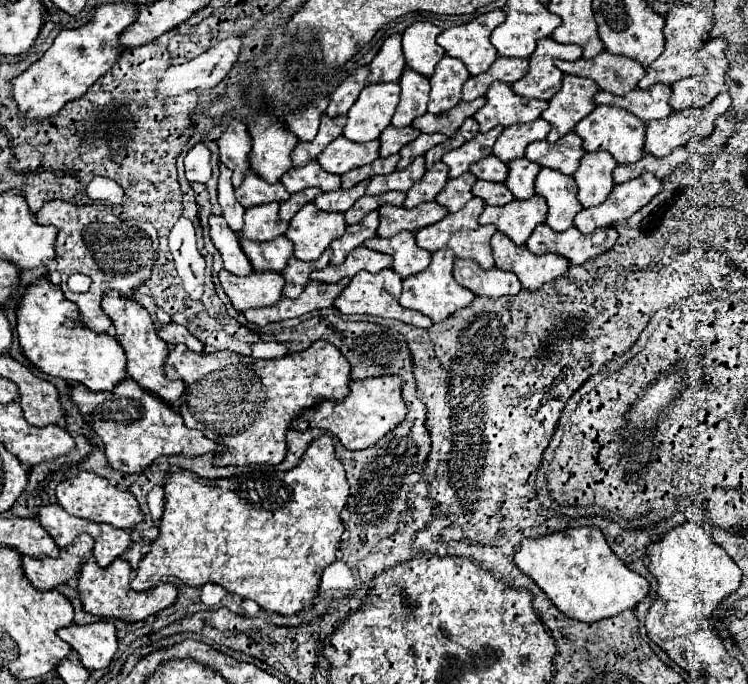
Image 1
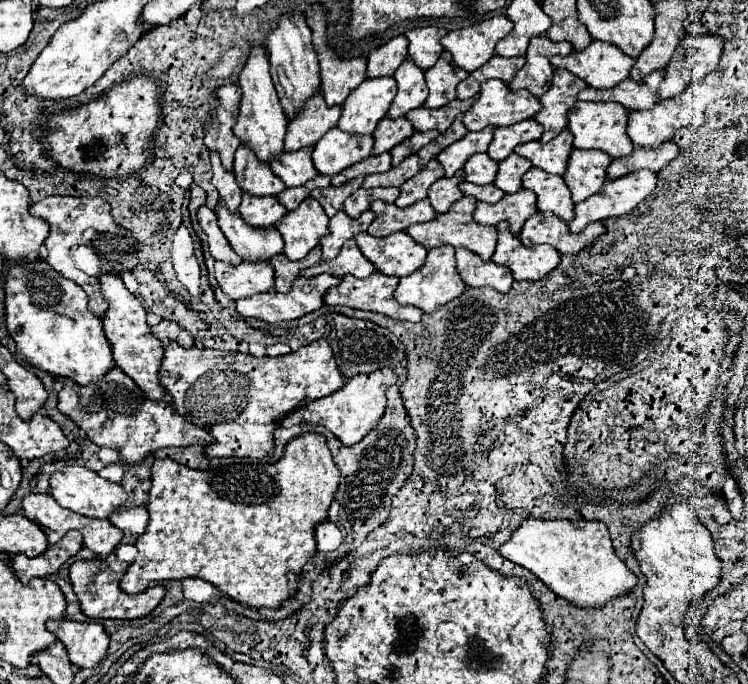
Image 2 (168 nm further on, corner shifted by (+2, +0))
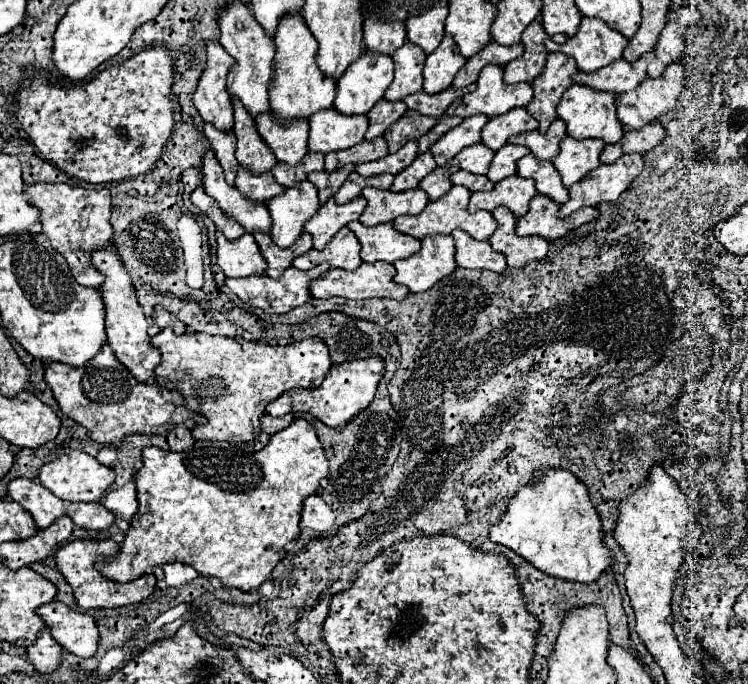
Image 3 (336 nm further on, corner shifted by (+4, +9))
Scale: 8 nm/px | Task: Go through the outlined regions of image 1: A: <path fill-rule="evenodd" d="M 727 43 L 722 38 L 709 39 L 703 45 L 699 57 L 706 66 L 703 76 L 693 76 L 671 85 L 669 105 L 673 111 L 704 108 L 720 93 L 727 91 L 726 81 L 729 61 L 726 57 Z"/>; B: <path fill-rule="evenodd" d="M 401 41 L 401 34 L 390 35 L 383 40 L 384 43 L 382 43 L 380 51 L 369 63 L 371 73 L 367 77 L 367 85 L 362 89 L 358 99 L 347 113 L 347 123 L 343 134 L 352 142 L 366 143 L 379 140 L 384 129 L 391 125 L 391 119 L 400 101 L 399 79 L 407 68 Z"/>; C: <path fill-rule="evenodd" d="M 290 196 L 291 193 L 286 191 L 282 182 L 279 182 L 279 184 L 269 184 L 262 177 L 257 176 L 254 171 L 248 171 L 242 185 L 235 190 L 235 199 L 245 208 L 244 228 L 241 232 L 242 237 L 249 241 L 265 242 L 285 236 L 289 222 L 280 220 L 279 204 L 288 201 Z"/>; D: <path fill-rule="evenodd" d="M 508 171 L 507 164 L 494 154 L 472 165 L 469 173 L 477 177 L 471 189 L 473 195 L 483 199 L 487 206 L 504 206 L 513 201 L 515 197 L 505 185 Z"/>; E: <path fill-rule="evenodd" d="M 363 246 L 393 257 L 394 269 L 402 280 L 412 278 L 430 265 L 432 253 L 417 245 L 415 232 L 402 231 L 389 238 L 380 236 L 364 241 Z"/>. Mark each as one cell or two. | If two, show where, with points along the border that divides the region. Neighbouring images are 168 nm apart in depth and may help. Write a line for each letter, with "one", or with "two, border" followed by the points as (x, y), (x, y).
A: one
B: two, border (398, 82), (383, 81), (367, 84)
C: two, border (278, 204), (272, 201), (256, 204), (245, 209)
D: two, border (477, 180), (482, 178), (504, 183)
E: one

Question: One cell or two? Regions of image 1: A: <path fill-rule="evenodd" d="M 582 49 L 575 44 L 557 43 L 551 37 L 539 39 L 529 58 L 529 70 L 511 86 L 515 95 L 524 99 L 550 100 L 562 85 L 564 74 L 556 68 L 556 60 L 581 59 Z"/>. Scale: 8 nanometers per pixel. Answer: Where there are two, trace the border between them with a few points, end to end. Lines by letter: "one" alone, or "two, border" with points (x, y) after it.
A: one

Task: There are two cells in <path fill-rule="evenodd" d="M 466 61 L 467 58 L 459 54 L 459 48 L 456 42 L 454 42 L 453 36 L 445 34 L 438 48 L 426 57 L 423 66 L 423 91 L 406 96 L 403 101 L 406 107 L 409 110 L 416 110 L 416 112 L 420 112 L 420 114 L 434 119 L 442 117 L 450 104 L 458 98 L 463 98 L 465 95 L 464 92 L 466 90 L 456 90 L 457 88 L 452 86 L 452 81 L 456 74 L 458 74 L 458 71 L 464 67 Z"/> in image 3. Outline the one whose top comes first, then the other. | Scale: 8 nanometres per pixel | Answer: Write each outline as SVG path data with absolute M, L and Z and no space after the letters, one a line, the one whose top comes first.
M445 34L438 48L426 57L423 66L423 91L427 94L439 94L452 86L454 77L466 61L467 58L459 54L453 36Z
M449 86L439 94L427 94L425 91L420 91L406 96L403 102L409 110L416 110L424 116L439 119L444 115L450 104L456 99L464 97L466 90L456 89L454 86Z

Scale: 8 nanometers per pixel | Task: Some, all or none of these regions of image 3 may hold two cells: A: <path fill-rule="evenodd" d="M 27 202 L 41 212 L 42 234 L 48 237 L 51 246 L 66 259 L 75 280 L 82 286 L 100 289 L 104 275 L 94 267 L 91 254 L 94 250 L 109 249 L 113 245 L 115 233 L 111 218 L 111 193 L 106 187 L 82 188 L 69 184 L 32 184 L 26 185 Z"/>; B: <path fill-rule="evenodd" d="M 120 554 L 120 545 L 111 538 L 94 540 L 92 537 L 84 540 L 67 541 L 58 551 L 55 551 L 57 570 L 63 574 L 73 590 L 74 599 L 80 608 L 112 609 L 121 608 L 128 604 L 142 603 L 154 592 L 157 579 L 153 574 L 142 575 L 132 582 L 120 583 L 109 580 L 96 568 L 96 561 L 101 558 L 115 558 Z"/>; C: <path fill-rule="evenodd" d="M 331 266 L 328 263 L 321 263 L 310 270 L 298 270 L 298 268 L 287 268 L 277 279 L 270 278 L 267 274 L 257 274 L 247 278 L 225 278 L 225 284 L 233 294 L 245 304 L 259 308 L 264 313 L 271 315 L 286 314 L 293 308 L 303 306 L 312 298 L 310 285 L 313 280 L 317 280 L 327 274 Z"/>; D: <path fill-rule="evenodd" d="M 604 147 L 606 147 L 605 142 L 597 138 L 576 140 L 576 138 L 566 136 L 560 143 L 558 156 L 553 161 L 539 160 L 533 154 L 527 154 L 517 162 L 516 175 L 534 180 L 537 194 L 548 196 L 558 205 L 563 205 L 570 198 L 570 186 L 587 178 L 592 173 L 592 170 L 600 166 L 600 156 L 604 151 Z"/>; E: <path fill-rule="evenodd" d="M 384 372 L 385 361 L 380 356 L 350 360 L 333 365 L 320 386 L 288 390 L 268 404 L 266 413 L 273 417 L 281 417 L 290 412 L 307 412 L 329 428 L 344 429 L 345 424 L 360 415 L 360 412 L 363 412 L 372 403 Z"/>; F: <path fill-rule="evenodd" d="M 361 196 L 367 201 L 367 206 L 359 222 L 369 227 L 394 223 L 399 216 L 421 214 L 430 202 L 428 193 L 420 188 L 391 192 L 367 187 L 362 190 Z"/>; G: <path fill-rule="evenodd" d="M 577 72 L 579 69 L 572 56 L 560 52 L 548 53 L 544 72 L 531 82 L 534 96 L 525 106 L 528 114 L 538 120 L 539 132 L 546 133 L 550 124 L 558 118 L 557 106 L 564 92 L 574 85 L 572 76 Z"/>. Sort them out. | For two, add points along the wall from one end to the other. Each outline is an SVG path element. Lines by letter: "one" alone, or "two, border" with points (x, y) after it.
A: one
B: one
C: one
D: two, border (552, 161), (551, 163), (559, 174), (562, 183), (568, 189)
E: one
F: one
G: one

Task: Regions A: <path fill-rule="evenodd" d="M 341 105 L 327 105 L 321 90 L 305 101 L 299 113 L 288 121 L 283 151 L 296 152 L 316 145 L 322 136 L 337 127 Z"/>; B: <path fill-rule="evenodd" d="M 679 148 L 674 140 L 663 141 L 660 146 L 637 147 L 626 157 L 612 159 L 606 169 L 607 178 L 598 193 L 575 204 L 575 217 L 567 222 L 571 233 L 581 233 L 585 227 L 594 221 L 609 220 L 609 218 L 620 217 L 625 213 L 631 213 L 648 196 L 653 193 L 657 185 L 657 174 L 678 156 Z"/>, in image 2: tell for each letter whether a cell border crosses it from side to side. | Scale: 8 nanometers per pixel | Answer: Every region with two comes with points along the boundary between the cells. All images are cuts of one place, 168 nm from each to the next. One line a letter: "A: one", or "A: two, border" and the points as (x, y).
A: one
B: two, border (657, 173), (648, 169), (639, 169), (617, 178), (607, 178)

